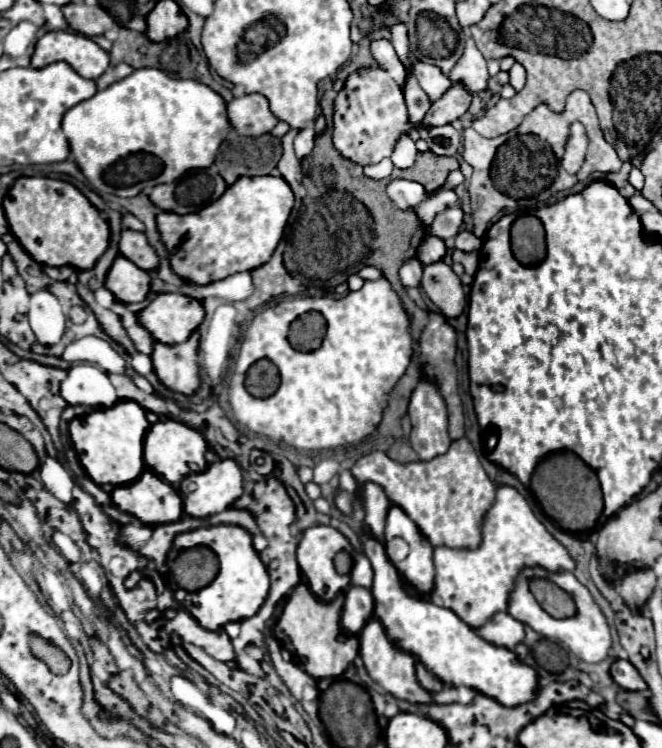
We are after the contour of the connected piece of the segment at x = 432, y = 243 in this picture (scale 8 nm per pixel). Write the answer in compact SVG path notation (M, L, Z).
M426 237L422 241L422 249L418 249L418 253L416 253L416 259L422 265L430 265L430 263L436 263L436 261L444 259L444 255L446 255L444 241L438 239L438 237Z

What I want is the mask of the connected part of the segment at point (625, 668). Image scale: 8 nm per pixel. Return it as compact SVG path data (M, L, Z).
M614 659L612 667L610 667L610 675L612 679L626 691L640 691L646 689L644 679L640 677L640 673L634 669L634 665L626 659Z

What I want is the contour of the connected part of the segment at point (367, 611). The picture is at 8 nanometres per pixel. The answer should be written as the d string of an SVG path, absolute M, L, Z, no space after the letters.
M350 587L346 591L346 603L340 619L340 627L346 635L358 635L362 627L370 621L374 611L372 593L364 587Z

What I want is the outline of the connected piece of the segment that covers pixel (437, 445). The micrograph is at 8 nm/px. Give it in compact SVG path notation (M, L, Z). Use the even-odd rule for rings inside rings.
M420 379L410 395L408 417L412 423L408 441L420 461L434 459L448 451L452 443L448 437L448 411L436 383Z

